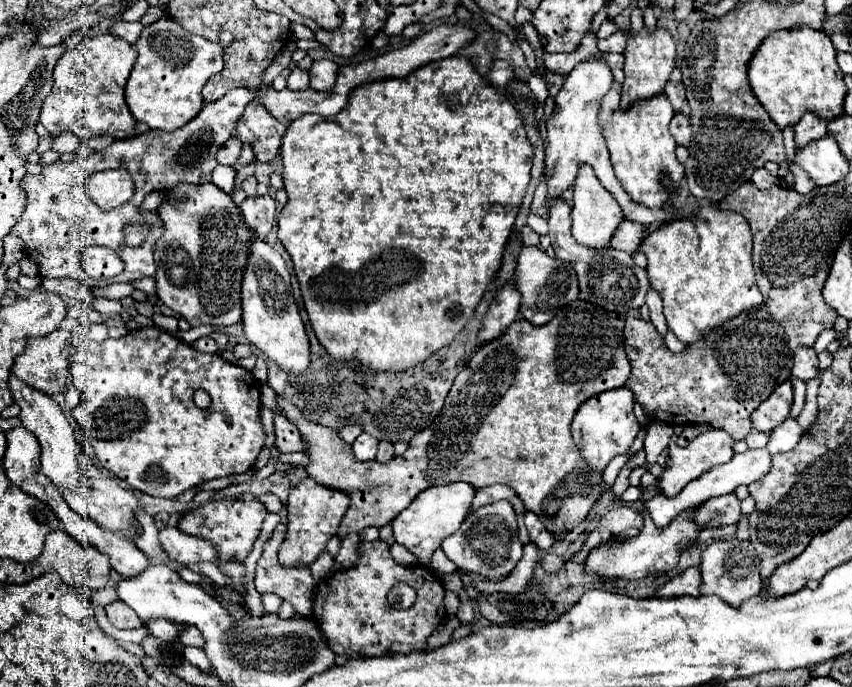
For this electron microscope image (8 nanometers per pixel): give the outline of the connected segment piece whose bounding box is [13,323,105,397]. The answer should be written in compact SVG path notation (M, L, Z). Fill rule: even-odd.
M94 324L90 328L75 328L73 331L63 331L63 329L55 329L53 333L45 335L45 337L37 337L37 339L29 339L27 343L27 349L23 355L19 355L19 359L15 361L13 365L13 373L23 381L27 383L29 387L37 389L37 391L43 391L45 395L57 395L57 393L63 393L67 389L67 378L71 375L69 367L71 367L71 354L75 351L75 346L81 341L105 341L102 339L102 326L101 324Z

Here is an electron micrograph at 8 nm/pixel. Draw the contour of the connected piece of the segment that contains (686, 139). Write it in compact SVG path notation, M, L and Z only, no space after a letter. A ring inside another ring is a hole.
M675 113L671 125L671 135L675 137L675 141L683 147L689 147L691 145L691 139L693 139L693 131L691 131L691 125L689 125L689 119L683 115L683 113Z

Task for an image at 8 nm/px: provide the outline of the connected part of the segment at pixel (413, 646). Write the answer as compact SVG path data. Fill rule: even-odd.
M373 541L373 543L363 543L363 555L361 561L349 569L335 571L327 581L323 581L317 587L317 597L313 605L313 619L323 631L323 635L329 641L329 647L337 655L349 655L349 653L361 653L361 655L389 655L389 653L409 653L409 651L419 651L427 647L427 639L431 633L441 625L445 619L445 607L443 607L443 583L435 575L433 569L425 565L417 567L403 567L395 563L395 559L389 553L389 545L383 541ZM395 583L407 583L417 591L415 605L409 609L393 609L387 603L387 593Z

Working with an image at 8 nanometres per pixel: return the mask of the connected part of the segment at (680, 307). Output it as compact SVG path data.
M711 205L701 207L693 217L703 217L703 221L701 219L671 221L665 227L653 231L641 245L649 261L647 263L649 283L661 295L663 301L667 327L685 345L703 339L705 335L709 335L709 331L737 317L741 311L757 309L763 303L763 295L755 285L755 273L751 265L751 229L745 217L731 211L715 209Z

